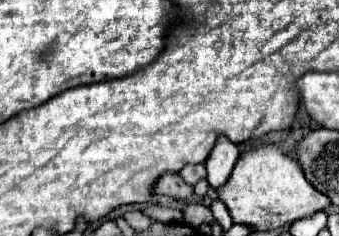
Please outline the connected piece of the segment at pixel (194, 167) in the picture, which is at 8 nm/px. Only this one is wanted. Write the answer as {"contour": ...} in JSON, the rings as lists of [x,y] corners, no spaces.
{"contour":[[[188,164],[188,166],[182,168],[180,176],[182,176],[188,184],[194,186],[196,182],[200,182],[200,180],[206,178],[206,168],[204,168],[204,164]]]}

